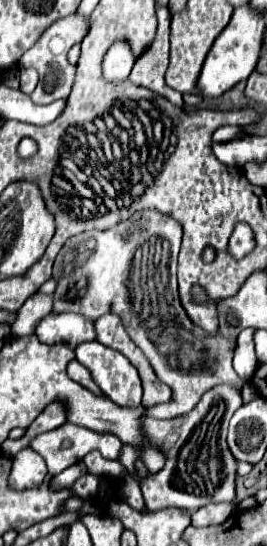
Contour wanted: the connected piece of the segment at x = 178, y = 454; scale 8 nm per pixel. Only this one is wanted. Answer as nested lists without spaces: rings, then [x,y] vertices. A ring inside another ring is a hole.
[[[219,384],[215,388],[211,388],[209,392],[203,394],[203,398],[199,400],[199,404],[177,418],[169,418],[169,420],[157,420],[157,418],[143,418],[143,426],[147,436],[151,436],[151,440],[167,440],[169,436],[175,436],[175,442],[169,444],[167,448],[167,462],[165,468],[157,474],[149,474],[143,482],[141,482],[141,490],[143,490],[143,498],[145,498],[145,510],[153,512],[165,506],[179,506],[185,508],[189,512],[199,510],[203,504],[211,504],[211,502],[233,502],[235,500],[235,468],[237,468],[237,460],[231,456],[229,446],[225,442],[227,438],[227,426],[231,416],[235,414],[235,410],[241,406],[241,394],[235,386],[231,384]]]

